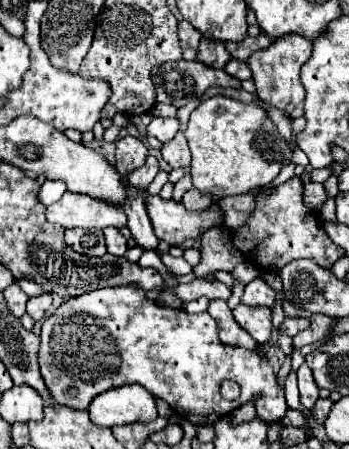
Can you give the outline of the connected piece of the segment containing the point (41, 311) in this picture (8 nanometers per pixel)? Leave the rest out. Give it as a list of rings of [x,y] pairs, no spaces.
[[[49,293],[29,297],[29,301],[27,301],[27,313],[29,313],[35,321],[43,319],[49,307],[51,307],[51,295],[49,295]]]

